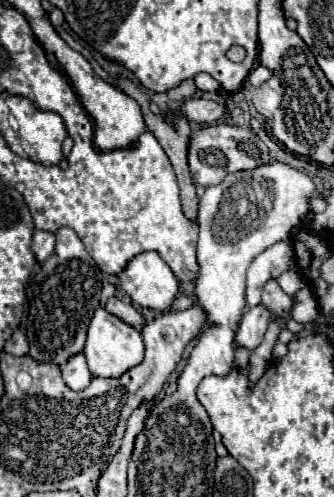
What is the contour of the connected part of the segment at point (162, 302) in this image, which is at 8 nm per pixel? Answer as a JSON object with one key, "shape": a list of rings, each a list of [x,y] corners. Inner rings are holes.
{"shape":[[[144,251],[126,263],[118,275],[118,287],[140,307],[168,311],[178,293],[178,279],[158,253]]]}

